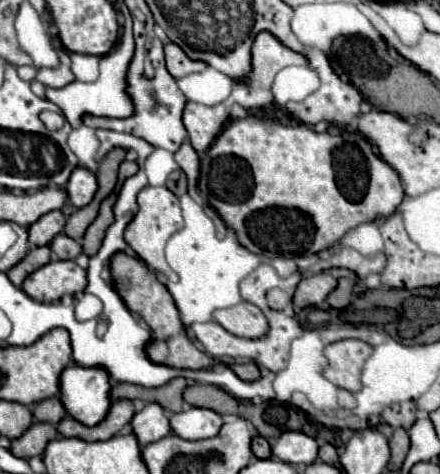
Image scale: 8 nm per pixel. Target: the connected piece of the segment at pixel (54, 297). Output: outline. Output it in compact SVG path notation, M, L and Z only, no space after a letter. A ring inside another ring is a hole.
M54 259L26 277L22 289L36 301L58 301L86 287L86 269L74 261Z

